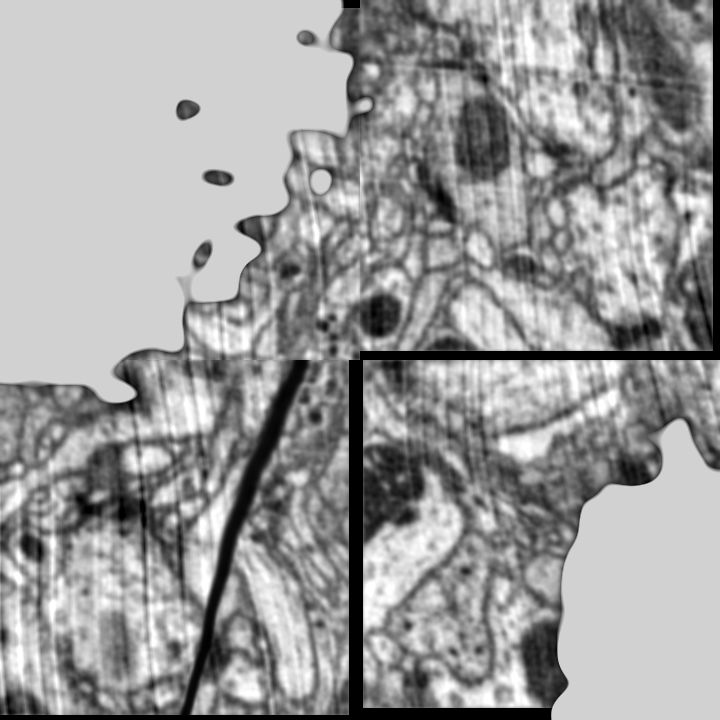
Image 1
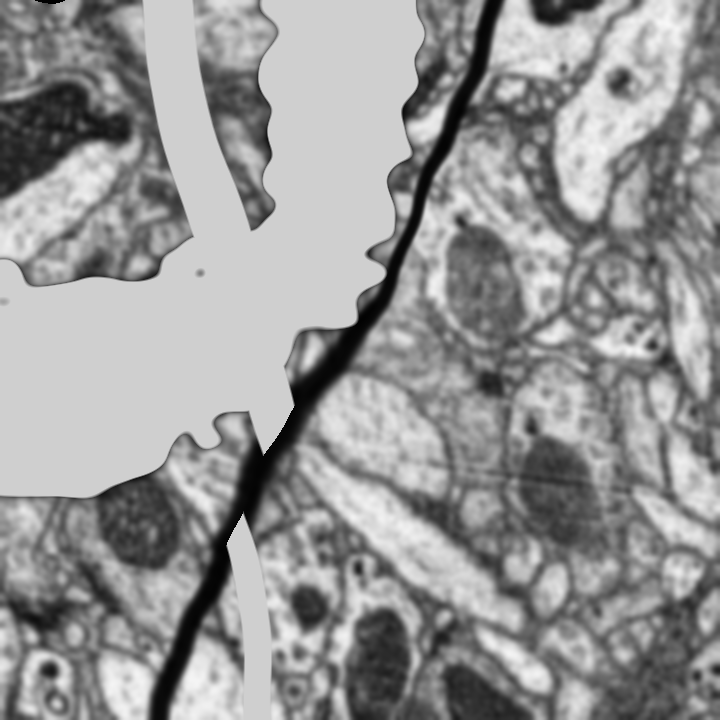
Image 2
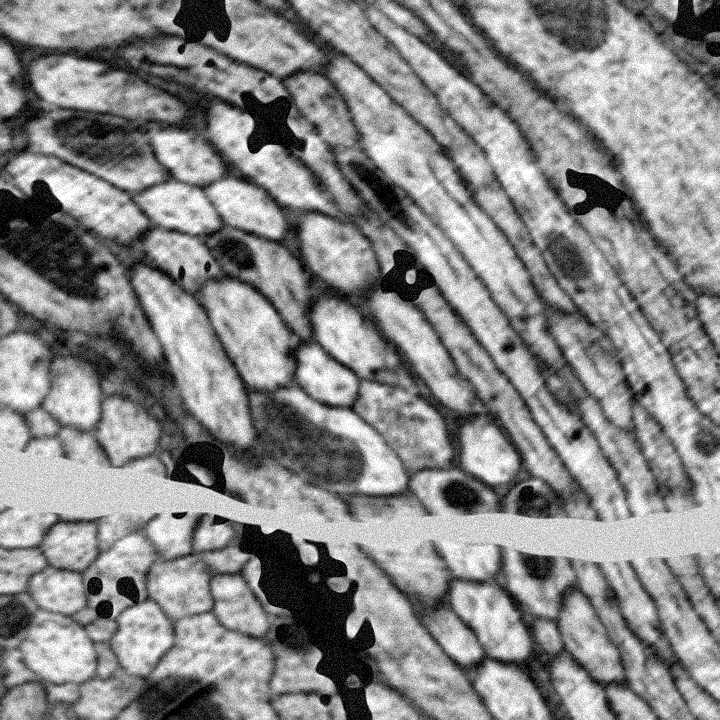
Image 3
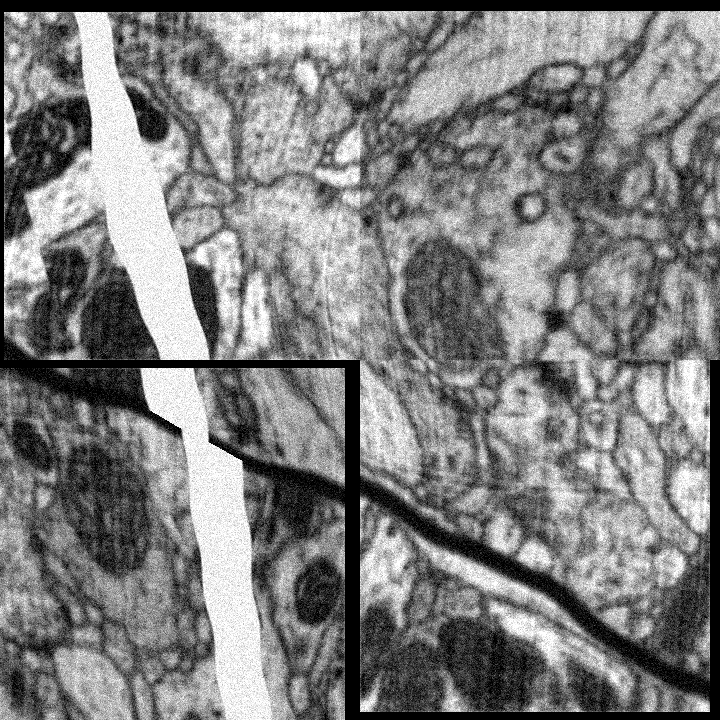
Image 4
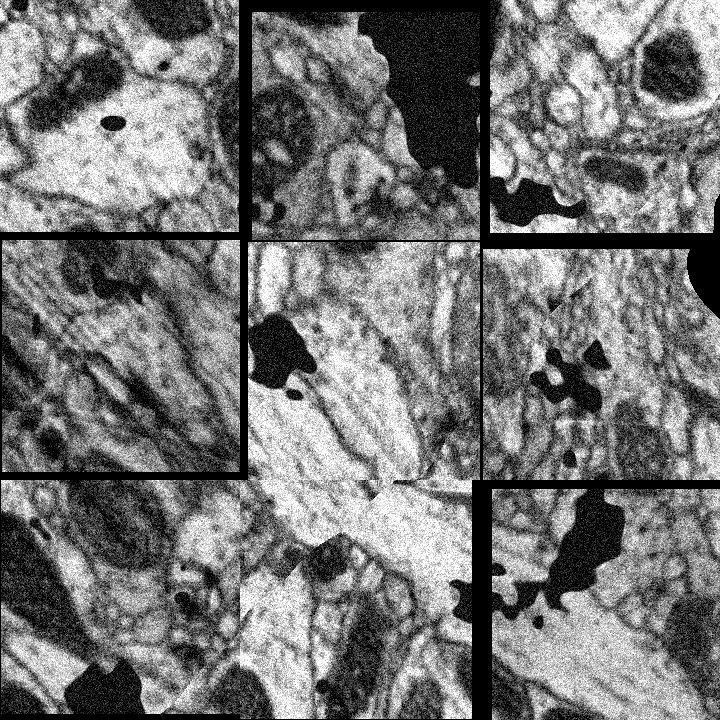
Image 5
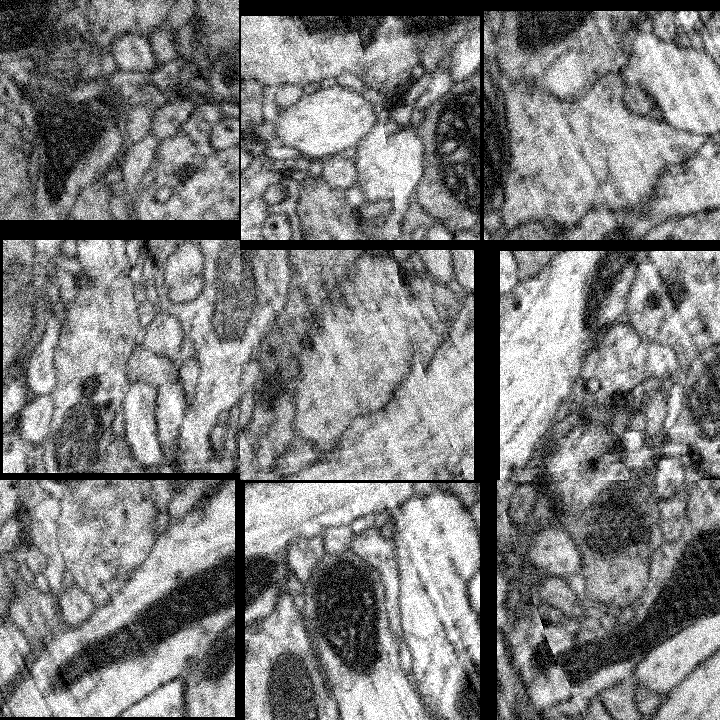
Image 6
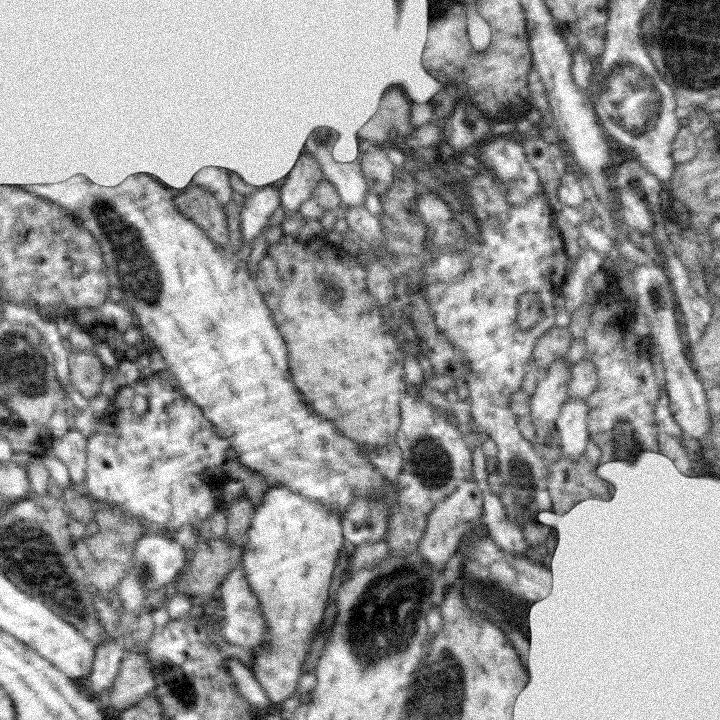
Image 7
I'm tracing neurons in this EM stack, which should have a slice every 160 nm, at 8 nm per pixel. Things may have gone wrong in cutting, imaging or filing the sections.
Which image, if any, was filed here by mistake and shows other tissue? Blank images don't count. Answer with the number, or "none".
3

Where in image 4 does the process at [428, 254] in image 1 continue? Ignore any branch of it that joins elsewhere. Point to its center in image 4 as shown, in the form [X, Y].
[117, 643]

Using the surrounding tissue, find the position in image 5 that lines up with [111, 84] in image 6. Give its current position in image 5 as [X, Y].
[590, 130]

